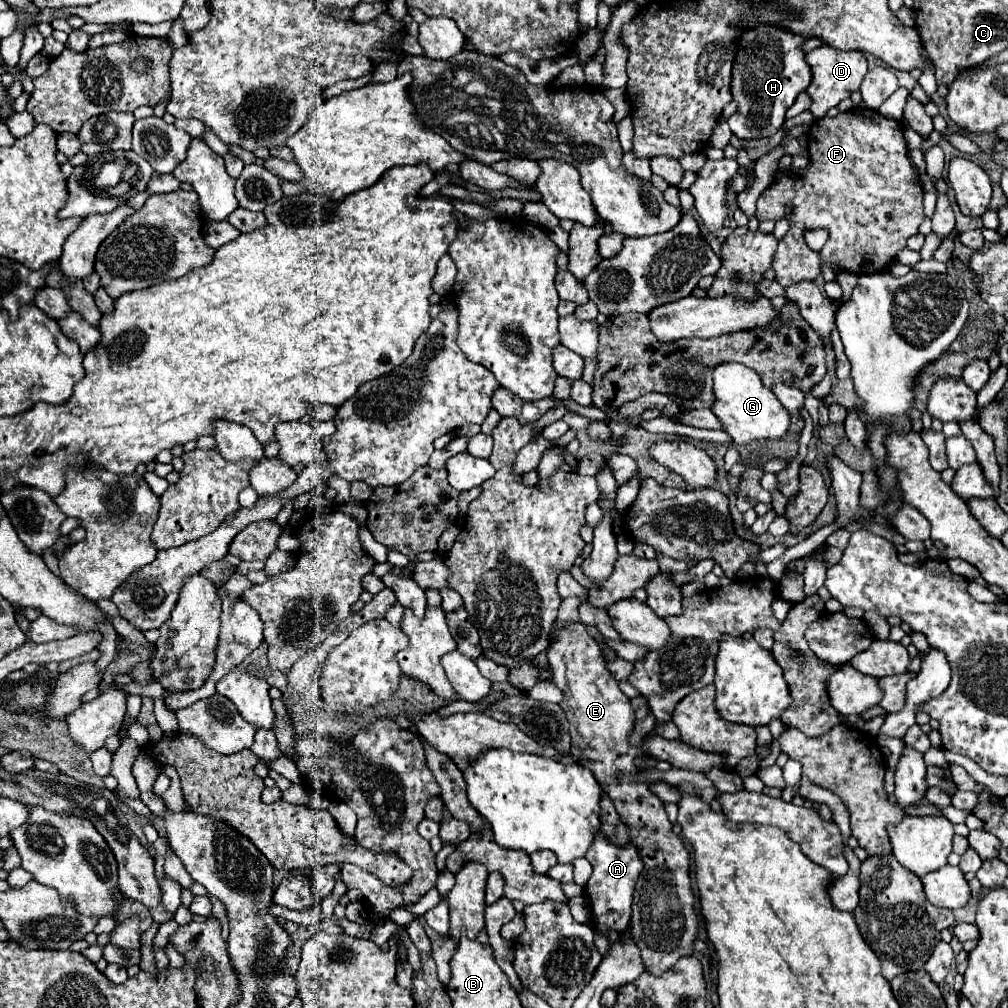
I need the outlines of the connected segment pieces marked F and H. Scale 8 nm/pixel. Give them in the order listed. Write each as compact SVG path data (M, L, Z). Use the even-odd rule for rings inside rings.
M850 109L838 117L824 117L810 125L808 131L808 151L810 167L804 175L796 173L776 173L776 179L768 189L762 191L758 199L756 217L758 219L782 219L790 211L790 231L778 241L774 261L770 263L776 273L776 281L788 287L796 281L814 281L822 271L820 263L836 265L850 273L876 273L896 257L900 249L906 247L906 239L918 233L924 221L924 189L918 179L916 169L908 157L908 143L904 139L904 125L894 119L882 117L872 109ZM806 229L828 229L830 239L820 253L814 253L804 243Z
M766 25L742 33L732 71L732 95L738 103L738 111L728 119L728 125L738 139L772 137L782 127L786 109L808 89L812 73L804 61L802 43L804 37L796 37L784 29L768 29Z

